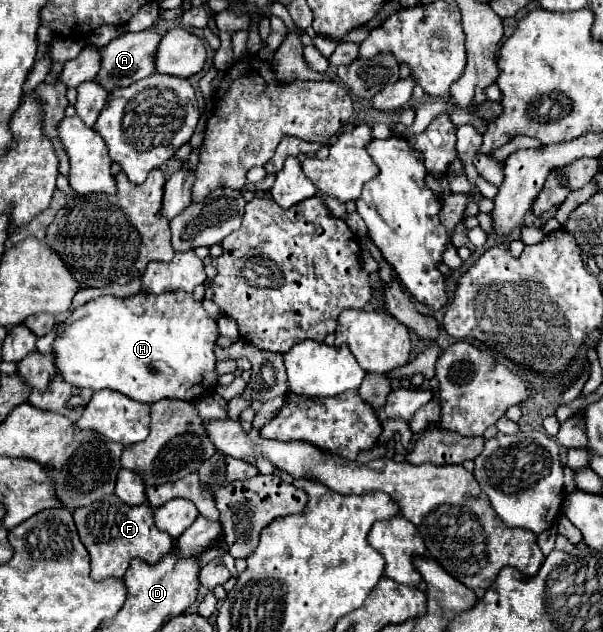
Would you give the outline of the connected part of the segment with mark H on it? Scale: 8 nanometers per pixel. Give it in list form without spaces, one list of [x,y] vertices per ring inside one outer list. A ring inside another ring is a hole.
[[[174,290],[166,294],[146,294],[140,292],[128,298],[102,296],[86,302],[78,308],[76,322],[62,328],[62,334],[54,340],[56,368],[64,380],[78,388],[116,390],[136,402],[152,404],[164,398],[196,400],[198,396],[214,390],[218,384],[214,344],[220,336],[216,320],[212,320],[202,302],[194,300],[194,294],[184,290]]]

